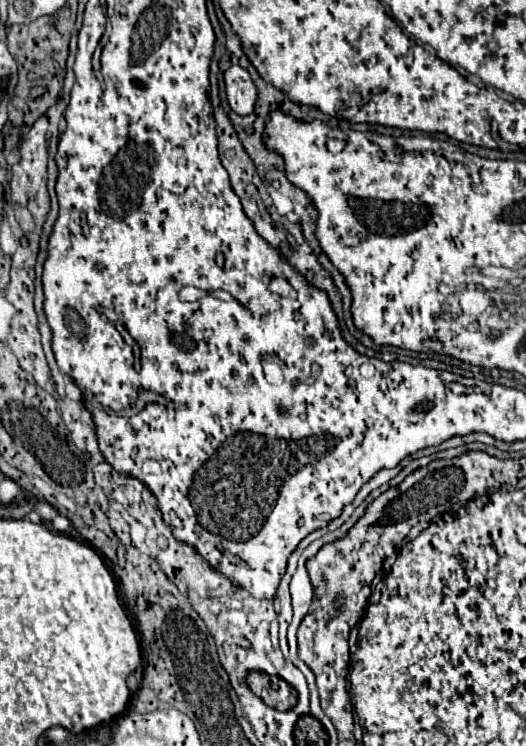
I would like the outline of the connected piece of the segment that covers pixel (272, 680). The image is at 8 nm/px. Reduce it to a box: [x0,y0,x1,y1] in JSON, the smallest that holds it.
[247,672,297,712]

